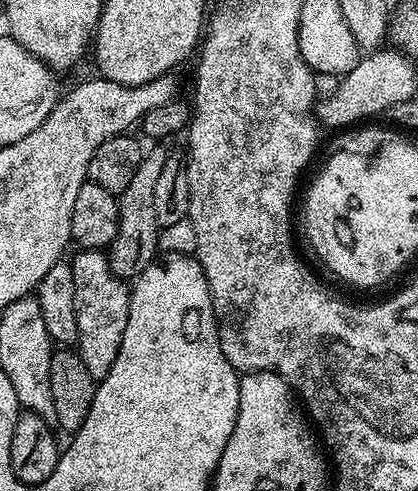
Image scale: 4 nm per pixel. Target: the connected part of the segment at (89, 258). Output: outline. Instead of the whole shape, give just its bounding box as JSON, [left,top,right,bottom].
[69,248,131,382]

